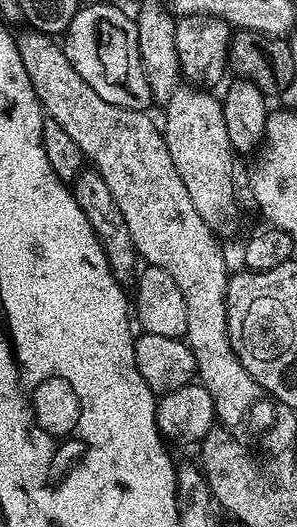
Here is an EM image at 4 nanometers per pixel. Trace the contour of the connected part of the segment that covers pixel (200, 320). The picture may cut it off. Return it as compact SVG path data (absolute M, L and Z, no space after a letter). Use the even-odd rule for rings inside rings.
M24 29L24 32L19 32L16 35L16 48L22 57L22 65L26 67L26 77L30 77L30 85L38 97L45 116L58 121L58 125L62 125L62 129L66 129L66 133L70 136L70 141L74 141L74 145L78 145L78 149L84 154L85 160L99 173L102 181L106 181L106 185L110 185L110 193L114 193L114 201L118 201L118 209L122 209L122 217L126 217L126 229L130 229L130 237L136 247L137 256L145 264L166 269L166 273L170 273L170 277L174 277L174 281L178 284L178 289L182 289L182 297L186 301L186 342L194 355L194 361L196 362L195 374L198 376L199 382L209 391L210 397L215 399L215 418L217 420L227 419L228 422L239 422L239 419L243 417L268 418L274 410L273 404L271 402L268 402L269 404L256 403L256 398L261 398L262 395L260 387L250 377L250 373L246 373L246 369L242 369L242 361L238 361L238 357L232 352L232 346L230 345L228 326L226 325L226 307L224 305L230 270L228 271L228 263L224 260L224 251L220 248L219 241L212 236L214 234L213 228L198 213L198 209L194 209L194 201L190 201L190 193L186 193L186 185L182 185L182 177L178 177L178 169L174 169L174 161L170 157L170 149L166 145L161 128L157 124L155 127L152 124L151 117L144 111L126 109L118 105L110 105L110 101L102 101L102 97L98 97L98 93L94 93L94 89L90 89L90 85L86 85L86 81L82 81L82 77L78 77L74 65L70 65L70 61L66 57L63 46L53 36L43 35L40 31Z

